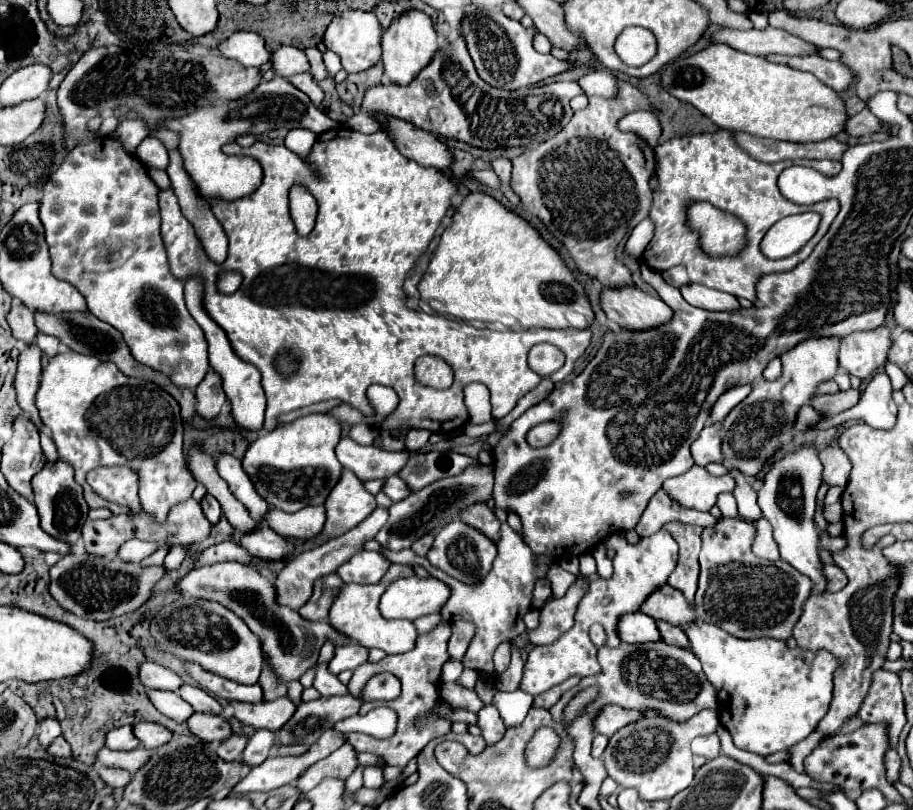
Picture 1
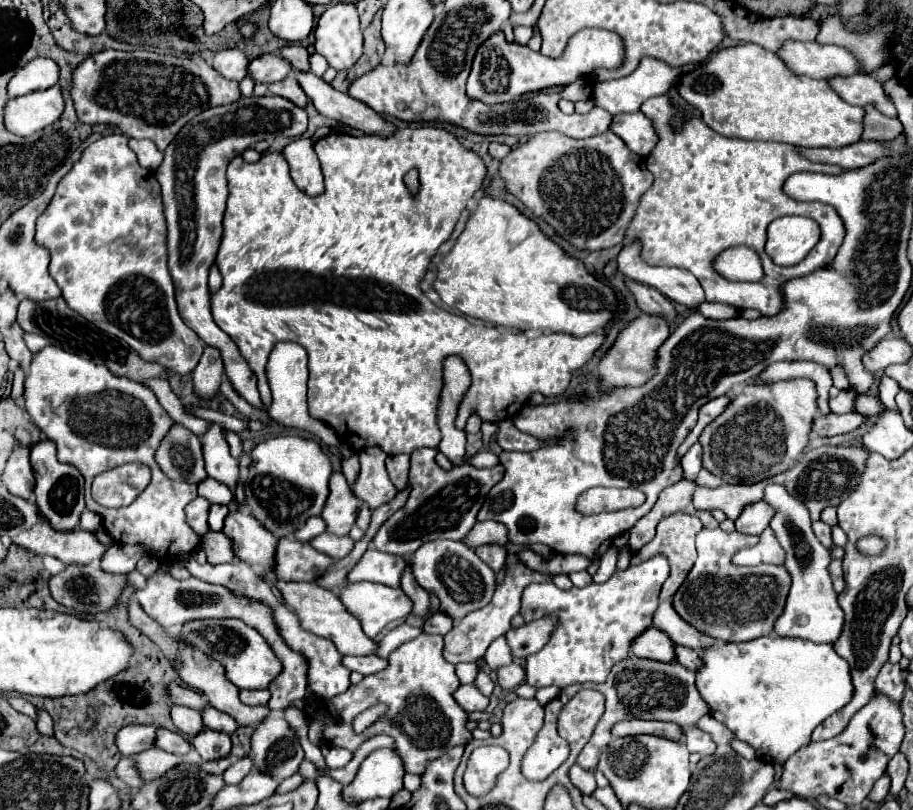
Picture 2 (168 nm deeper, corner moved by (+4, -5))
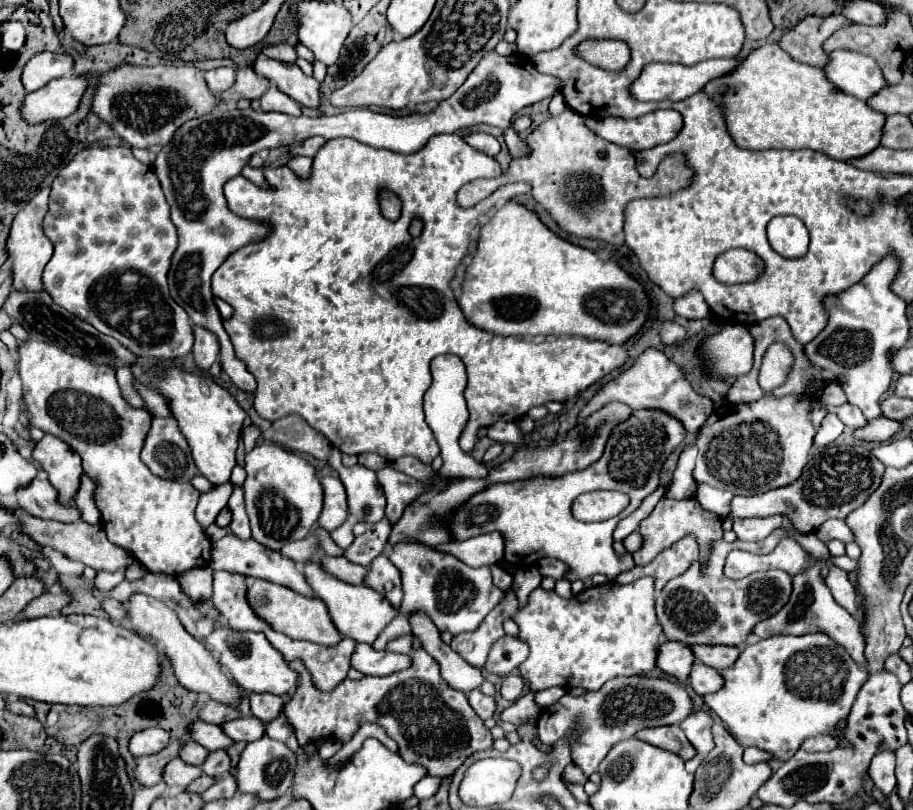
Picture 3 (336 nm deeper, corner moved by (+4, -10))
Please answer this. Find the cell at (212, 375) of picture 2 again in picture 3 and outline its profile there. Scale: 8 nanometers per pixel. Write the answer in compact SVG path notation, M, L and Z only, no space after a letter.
M194 327L194 337L196 341L194 341L192 355L194 355L196 367L202 371L208 371L214 365L214 361L218 359L218 339L216 335L200 327Z

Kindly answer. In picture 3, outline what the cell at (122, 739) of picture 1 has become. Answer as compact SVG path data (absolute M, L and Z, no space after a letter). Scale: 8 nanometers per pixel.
M144 729L138 731L136 735L132 735L128 749L132 751L134 757L142 757L142 755L154 755L158 751L162 751L170 741L168 731L164 729Z

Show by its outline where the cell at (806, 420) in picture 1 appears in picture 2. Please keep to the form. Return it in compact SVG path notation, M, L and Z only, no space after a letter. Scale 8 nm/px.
M852 412L852 414L828 414L828 416L818 416L814 422L814 432L820 436L838 436L838 434L848 434L862 426L866 422L866 416Z

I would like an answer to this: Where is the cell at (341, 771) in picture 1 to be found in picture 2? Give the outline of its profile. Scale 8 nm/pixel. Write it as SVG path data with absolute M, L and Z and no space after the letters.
M294 774L292 778L288 778L288 780L284 780L278 788L276 788L276 794L284 794L284 792L292 792L292 790L296 790L298 786L300 786L300 782L302 782L304 778L300 776L300 774Z

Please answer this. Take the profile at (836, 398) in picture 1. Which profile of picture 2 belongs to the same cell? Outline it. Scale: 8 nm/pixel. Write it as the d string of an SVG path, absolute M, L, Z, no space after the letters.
M860 394L856 398L856 412L864 414L864 416L876 416L880 412L884 412L884 404L880 402L878 396L870 396L870 394Z

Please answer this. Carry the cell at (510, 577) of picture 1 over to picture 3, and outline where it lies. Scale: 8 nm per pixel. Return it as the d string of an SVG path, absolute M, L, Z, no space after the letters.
M350 519L350 521L346 521L342 527L338 527L336 531L332 531L332 533L330 533L330 535L332 535L332 539L336 541L336 545L338 545L338 547L346 549L348 545L352 545L352 541L354 541L354 535L352 535L352 525L354 525L354 521Z

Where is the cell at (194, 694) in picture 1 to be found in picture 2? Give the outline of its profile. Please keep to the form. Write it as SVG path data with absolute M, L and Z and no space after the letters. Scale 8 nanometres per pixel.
M212 706L208 710L202 710L202 718L210 730L218 730L224 734L234 734L240 728L240 724L232 716L228 716L228 714L212 708Z

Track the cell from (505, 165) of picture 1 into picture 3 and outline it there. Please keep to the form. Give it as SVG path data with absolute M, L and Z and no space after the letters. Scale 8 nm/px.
M470 133L466 137L466 143L472 145L476 151L482 151L482 153L486 153L490 157L494 157L494 155L500 153L498 139L492 137L492 135L486 135L486 133Z

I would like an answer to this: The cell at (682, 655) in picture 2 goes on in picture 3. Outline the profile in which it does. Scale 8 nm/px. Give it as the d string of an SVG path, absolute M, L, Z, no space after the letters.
M696 661L692 665L690 677L688 677L688 685L698 693L698 695L706 695L706 693L714 693L722 687L722 677L716 669Z

